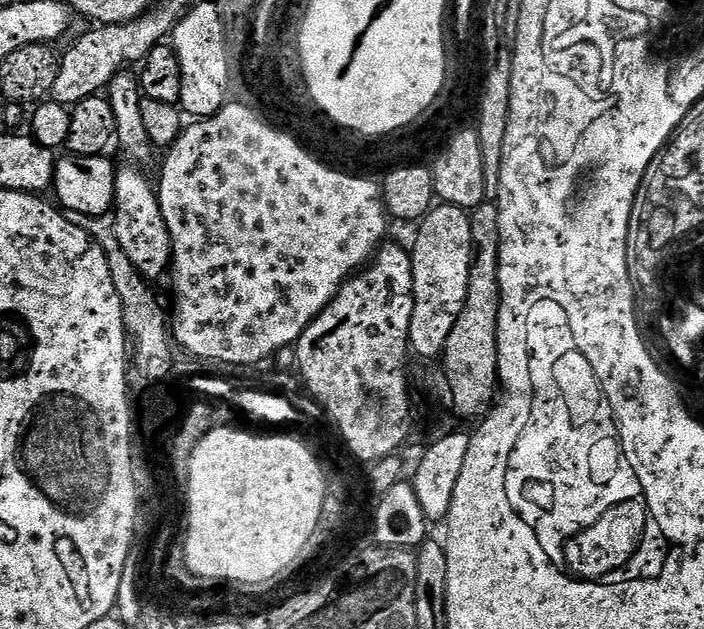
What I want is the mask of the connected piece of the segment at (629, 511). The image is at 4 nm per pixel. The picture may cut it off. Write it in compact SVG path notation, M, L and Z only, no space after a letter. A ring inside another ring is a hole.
M642 500L626 502L613 510L606 510L606 514L594 526L590 526L586 534L570 536L572 546L568 550L568 556L572 570L590 576L590 580L602 580L602 576L610 576L612 572L621 576L625 566L638 562L638 545L647 533L649 520L647 505Z

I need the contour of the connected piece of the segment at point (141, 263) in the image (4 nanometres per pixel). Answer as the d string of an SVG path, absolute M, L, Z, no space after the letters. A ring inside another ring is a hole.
M117 167L114 182L114 218L113 230L117 240L126 252L126 257L134 264L144 279L153 282L160 275L169 271L172 263L172 243L166 230L166 222L162 218L160 198L157 189L143 176L139 167Z

